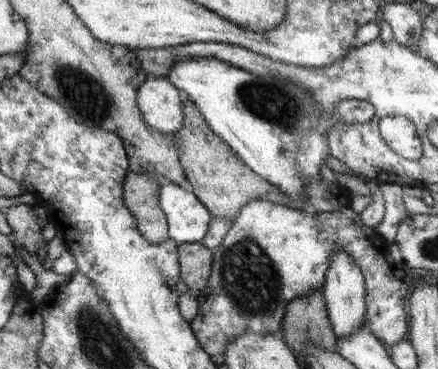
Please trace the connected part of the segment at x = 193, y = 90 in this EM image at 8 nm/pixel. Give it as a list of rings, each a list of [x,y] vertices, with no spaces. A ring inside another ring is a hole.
[[[182,57],[176,61],[168,71],[167,79],[182,92],[186,92],[203,114],[207,125],[226,142],[228,146],[263,179],[275,184],[283,193],[286,193],[294,202],[300,203],[301,212],[306,214],[320,214],[316,209],[308,209],[308,197],[303,194],[305,184],[320,175],[319,166],[329,157],[328,145],[325,143],[325,132],[334,123],[365,123],[375,113],[374,105],[363,100],[342,100],[335,103],[333,114],[319,118],[317,116],[317,102],[311,92],[294,85],[289,80],[274,78],[273,76],[256,76],[240,67],[218,60],[214,57]]]

